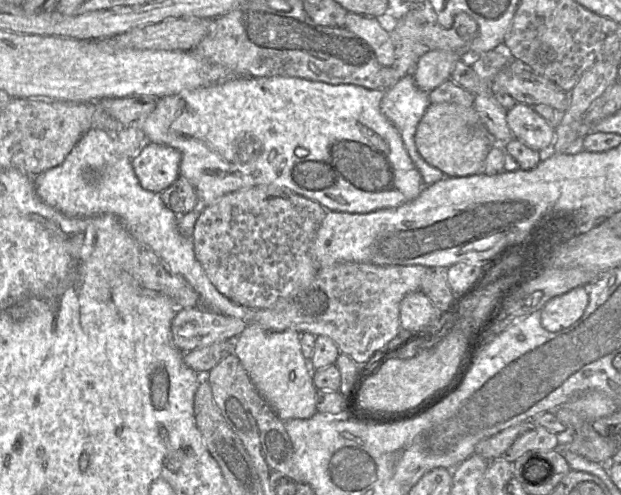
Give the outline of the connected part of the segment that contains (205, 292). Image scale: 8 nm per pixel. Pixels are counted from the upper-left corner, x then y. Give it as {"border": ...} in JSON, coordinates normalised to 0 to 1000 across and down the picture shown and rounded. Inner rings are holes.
{"border":[[[147,261],[143,263],[126,287],[124,291],[118,297],[118,301],[114,303],[114,307],[108,313],[108,317],[105,319],[105,323],[93,335],[84,339],[84,341],[77,341],[76,345],[55,356],[55,374],[56,374],[56,386],[61,394],[61,398],[76,414],[89,420],[90,424],[97,426],[98,430],[111,436],[111,438],[127,438],[127,440],[140,440],[140,438],[150,438],[150,436],[158,436],[158,434],[166,434],[166,432],[180,432],[185,434],[188,440],[192,440],[206,461],[206,465],[209,467],[209,471],[214,475],[214,479],[225,491],[227,499],[237,499],[240,503],[243,503],[248,511],[251,511],[258,521],[261,521],[262,525],[266,525],[274,537],[275,541],[288,552],[290,556],[293,556],[304,572],[306,576],[311,580],[311,584],[319,592],[320,596],[320,606],[322,606],[322,614],[325,622],[330,622],[337,628],[351,632],[351,634],[357,634],[357,636],[364,636],[364,638],[370,638],[370,640],[377,640],[377,642],[383,642],[383,644],[391,644],[395,648],[401,648],[401,642],[404,640],[404,630],[411,630],[412,626],[417,624],[404,624],[399,620],[395,620],[391,616],[386,616],[377,608],[374,608],[372,604],[369,604],[367,600],[364,600],[362,596],[359,596],[346,578],[345,574],[340,570],[340,566],[337,564],[337,560],[333,558],[333,554],[330,552],[324,531],[320,529],[320,525],[316,519],[314,513],[314,505],[312,505],[312,487],[311,481],[303,481],[295,477],[287,461],[287,444],[288,444],[288,434],[285,430],[282,430],[279,424],[275,424],[272,418],[269,418],[269,414],[264,410],[261,396],[256,390],[248,390],[243,388],[240,384],[232,382],[227,374],[225,368],[216,347],[216,339],[213,333],[213,321],[206,319],[200,309],[196,309],[195,305],[192,305],[192,295],[190,295],[190,285],[188,285],[188,271],[184,267],[176,267],[166,261]],[[171,331],[174,331],[179,337],[179,354],[169,362],[164,364],[158,370],[148,370],[143,368],[137,362],[137,341],[143,335],[169,335]]]}

